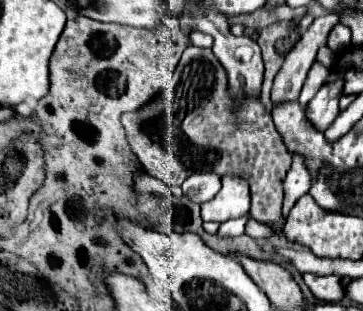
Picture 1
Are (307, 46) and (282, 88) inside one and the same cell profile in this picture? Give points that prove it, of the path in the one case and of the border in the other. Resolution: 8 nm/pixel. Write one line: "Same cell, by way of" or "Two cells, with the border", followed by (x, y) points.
Same cell, by way of (282, 87)

